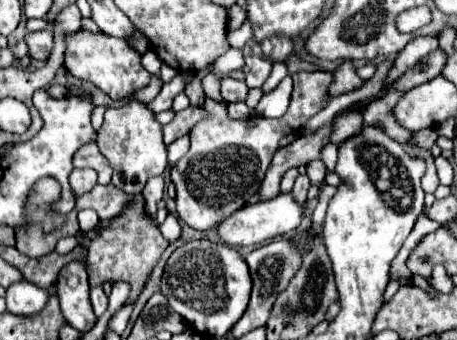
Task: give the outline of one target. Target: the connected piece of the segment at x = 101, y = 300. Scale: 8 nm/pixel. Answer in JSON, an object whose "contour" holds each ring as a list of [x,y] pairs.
{"contour":[[[98,286],[98,288],[92,288],[90,298],[92,298],[92,306],[94,306],[96,316],[102,316],[102,314],[106,312],[106,308],[108,308],[108,296],[106,296],[104,290]]]}

